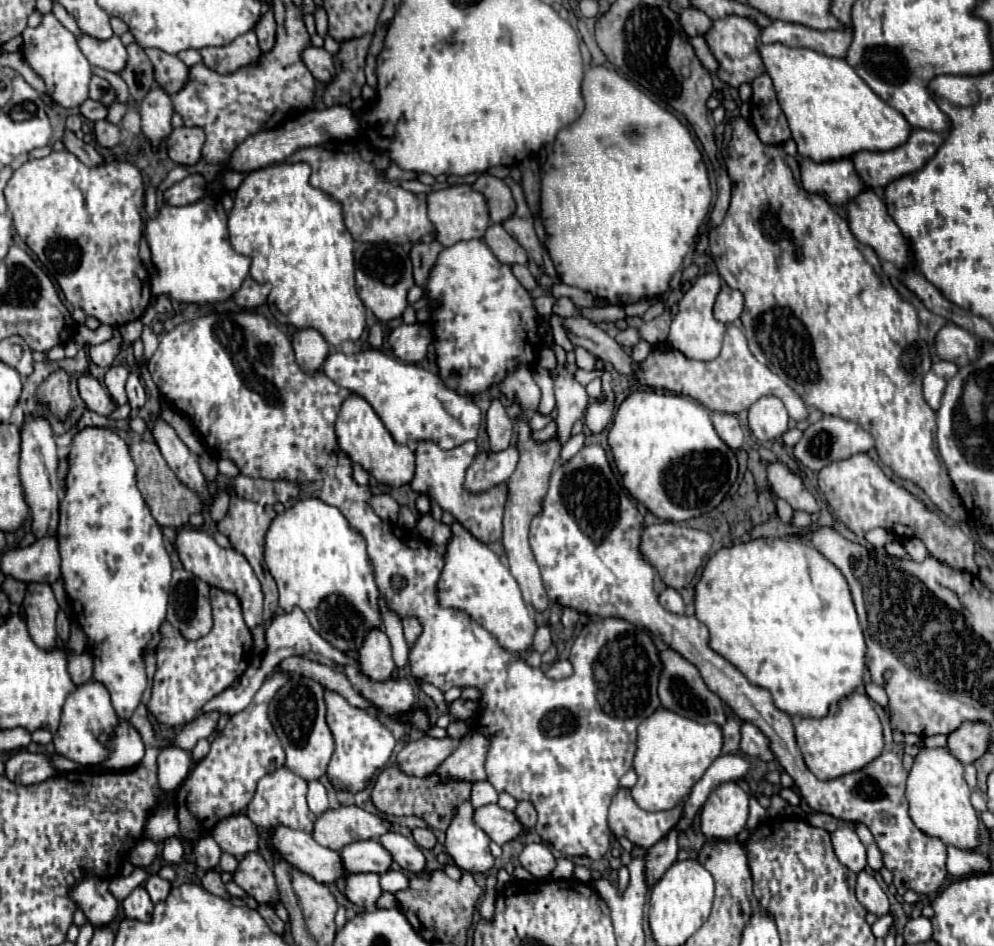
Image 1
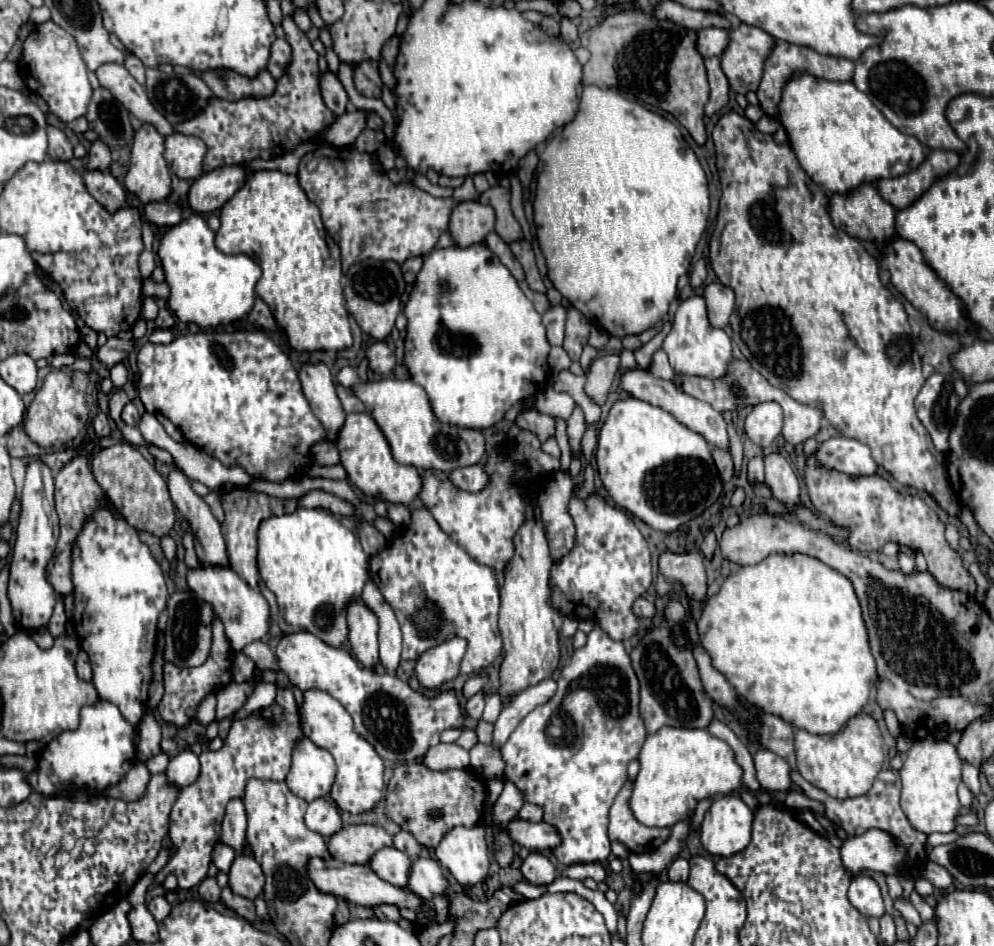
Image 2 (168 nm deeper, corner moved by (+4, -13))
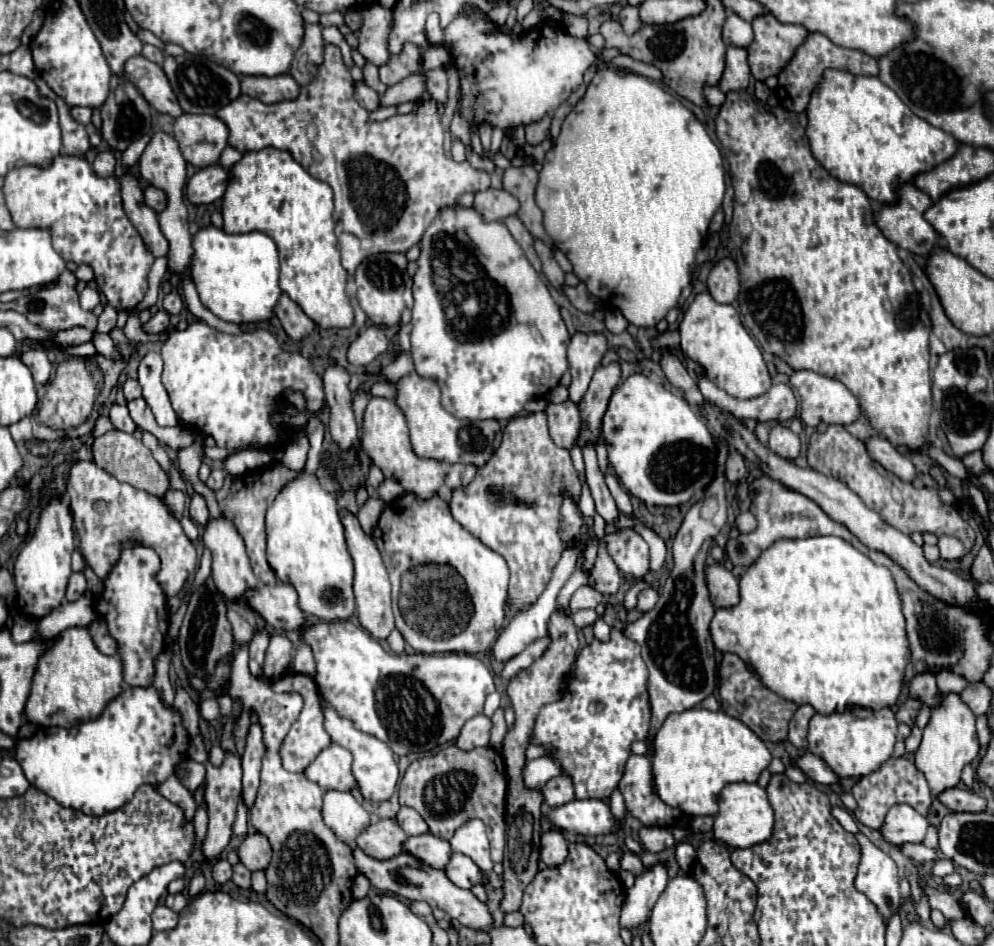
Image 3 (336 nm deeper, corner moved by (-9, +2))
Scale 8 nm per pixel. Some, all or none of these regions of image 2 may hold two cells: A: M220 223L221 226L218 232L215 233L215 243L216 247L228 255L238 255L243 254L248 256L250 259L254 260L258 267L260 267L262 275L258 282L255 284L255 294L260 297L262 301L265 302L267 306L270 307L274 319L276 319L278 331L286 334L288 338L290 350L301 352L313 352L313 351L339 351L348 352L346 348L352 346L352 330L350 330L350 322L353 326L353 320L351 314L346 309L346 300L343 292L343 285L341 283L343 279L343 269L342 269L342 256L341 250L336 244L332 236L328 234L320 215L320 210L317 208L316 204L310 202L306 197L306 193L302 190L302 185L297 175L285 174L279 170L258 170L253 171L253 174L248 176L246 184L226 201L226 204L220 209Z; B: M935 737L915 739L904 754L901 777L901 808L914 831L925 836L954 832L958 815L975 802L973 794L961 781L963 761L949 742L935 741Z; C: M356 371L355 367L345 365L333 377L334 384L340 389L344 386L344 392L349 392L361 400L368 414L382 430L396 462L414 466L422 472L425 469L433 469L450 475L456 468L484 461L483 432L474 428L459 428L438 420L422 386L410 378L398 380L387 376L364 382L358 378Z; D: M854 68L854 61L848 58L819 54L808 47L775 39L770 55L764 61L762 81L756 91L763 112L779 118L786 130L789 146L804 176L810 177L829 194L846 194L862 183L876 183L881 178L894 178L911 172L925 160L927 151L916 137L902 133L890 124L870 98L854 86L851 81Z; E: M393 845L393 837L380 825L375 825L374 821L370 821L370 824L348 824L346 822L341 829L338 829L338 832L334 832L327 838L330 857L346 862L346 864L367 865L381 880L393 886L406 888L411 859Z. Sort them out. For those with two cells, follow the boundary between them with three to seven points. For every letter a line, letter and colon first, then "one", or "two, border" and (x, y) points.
A: one
B: two, border (961, 781), (957, 785), (956, 793), (959, 804), (964, 809)
C: one
D: two, border (850, 81), (821, 79), (804, 72), (792, 75), (781, 87), (777, 103), (778, 117)
E: two, border (392, 846), (385, 846), (379, 849), (367, 861), (367, 864)

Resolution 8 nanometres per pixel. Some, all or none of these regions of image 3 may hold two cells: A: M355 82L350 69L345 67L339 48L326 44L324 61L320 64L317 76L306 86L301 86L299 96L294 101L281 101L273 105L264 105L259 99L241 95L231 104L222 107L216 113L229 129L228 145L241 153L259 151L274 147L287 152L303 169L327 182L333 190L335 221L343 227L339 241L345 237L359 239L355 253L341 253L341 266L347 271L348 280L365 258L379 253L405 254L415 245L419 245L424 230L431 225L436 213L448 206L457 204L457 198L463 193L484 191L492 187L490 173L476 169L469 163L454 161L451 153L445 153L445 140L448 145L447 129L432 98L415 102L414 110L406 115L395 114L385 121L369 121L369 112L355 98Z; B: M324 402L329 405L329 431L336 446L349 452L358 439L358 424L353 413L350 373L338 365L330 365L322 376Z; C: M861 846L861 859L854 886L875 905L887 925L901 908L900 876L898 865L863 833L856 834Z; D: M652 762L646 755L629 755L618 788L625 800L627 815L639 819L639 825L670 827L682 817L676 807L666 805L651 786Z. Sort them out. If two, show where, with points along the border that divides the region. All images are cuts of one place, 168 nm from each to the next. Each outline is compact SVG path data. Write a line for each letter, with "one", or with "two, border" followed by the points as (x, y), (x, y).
A: one
B: one
C: one
D: one

